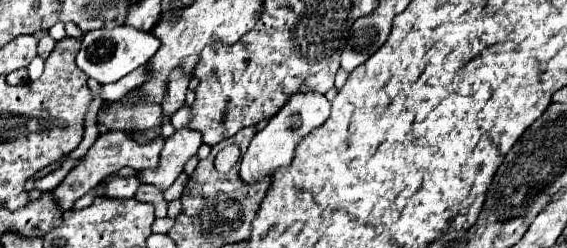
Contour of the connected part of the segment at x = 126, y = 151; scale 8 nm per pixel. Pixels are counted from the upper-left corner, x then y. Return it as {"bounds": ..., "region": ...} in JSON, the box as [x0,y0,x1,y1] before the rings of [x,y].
{"bounds":[53,132,165,210],"region":[[[103,132],[97,140],[95,140],[95,144],[89,148],[89,152],[87,152],[87,156],[83,158],[83,162],[77,166],[77,168],[73,168],[67,176],[65,176],[65,180],[53,190],[55,192],[55,200],[61,204],[61,208],[63,210],[71,210],[71,206],[73,206],[73,202],[77,200],[77,198],[81,198],[83,194],[87,194],[91,188],[95,188],[101,180],[105,180],[107,176],[111,176],[111,174],[115,174],[117,170],[121,170],[123,166],[131,166],[131,168],[135,168],[137,172],[141,172],[141,170],[155,170],[157,166],[159,166],[159,154],[161,154],[161,150],[163,150],[163,144],[165,144],[165,138],[163,136],[159,136],[159,138],[155,138],[155,140],[151,140],[151,142],[147,142],[147,144],[141,144],[141,142],[137,142],[131,134],[127,134],[127,132]]]}

